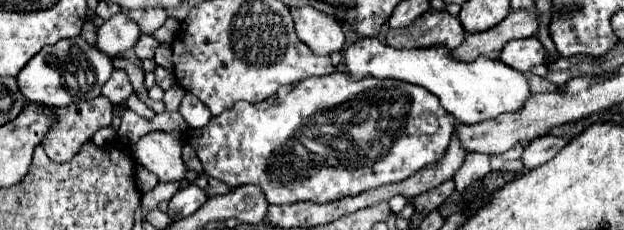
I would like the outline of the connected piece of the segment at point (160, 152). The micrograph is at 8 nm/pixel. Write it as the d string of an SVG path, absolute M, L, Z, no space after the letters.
M149 132L133 146L135 160L153 172L159 182L183 182L187 166L181 158L181 144L169 132Z

